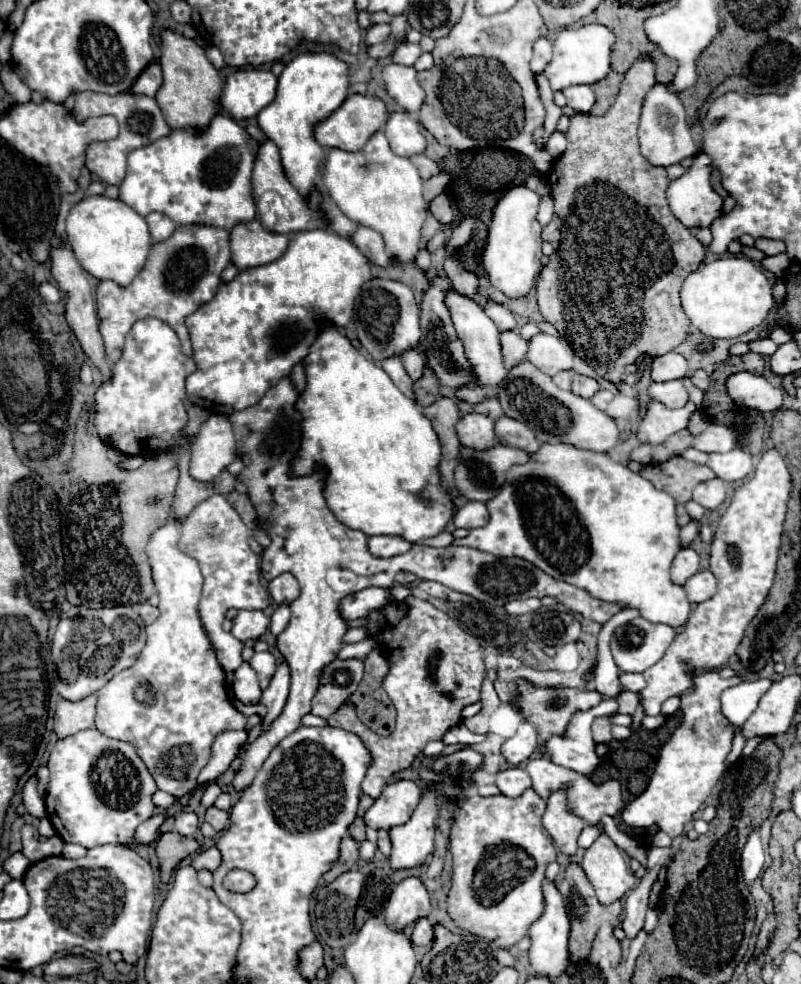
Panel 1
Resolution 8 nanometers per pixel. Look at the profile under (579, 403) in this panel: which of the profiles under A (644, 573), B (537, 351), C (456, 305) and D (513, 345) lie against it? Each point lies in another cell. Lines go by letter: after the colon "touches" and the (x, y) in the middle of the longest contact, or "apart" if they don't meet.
A: touches (572, 445)
B: touches (538, 368)
C: touches (501, 383)
D: touches (517, 365)

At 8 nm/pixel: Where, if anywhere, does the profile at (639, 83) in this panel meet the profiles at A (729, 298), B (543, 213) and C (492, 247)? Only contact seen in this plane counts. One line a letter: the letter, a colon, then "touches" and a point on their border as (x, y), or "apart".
A: touches (680, 298)
B: touches (553, 211)
C: touches (537, 277)

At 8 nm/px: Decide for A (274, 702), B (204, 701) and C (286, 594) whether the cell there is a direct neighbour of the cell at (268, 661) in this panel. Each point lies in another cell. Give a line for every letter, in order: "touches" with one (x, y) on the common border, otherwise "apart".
A: touches (272, 676)
B: apart
C: apart

